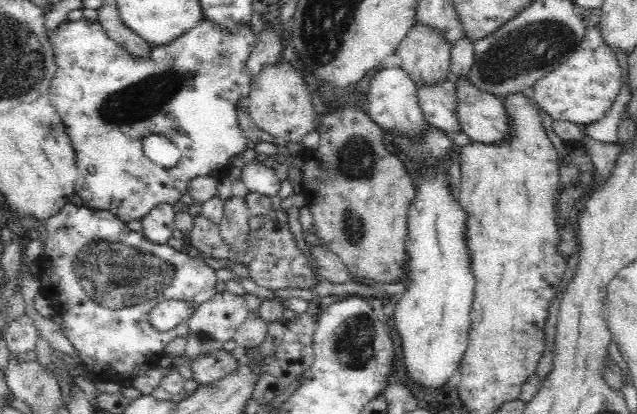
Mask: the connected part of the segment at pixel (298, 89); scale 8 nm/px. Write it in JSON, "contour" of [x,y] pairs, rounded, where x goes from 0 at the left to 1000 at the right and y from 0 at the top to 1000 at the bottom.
{"contour":[[[429,150],[414,157],[394,198],[394,220],[388,239],[396,297],[440,348],[476,345],[477,331],[495,314],[493,292],[498,278],[491,271],[490,232],[477,210],[471,176],[455,157],[429,157]]]}

